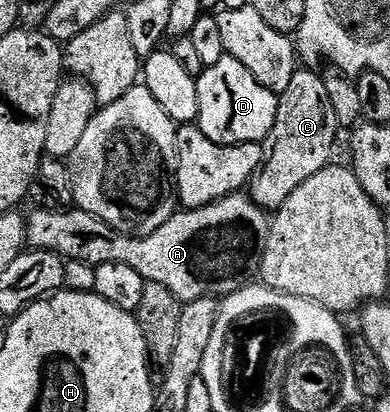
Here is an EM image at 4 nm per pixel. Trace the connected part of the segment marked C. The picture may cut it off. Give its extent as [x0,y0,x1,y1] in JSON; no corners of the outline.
[249,69,341,209]

